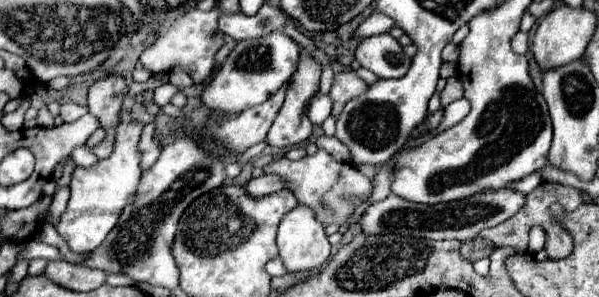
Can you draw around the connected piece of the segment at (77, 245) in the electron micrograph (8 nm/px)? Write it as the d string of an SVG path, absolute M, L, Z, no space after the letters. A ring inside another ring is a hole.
M124 120L118 126L118 138L114 144L114 154L106 160L100 160L92 168L76 168L72 174L72 194L68 200L66 210L62 212L56 230L66 240L72 252L82 254L98 248L106 234L116 226L118 214L122 212L122 206L126 206L126 198L134 194L140 178L140 152L138 152L138 140L142 134L144 124L142 122L128 122Z

